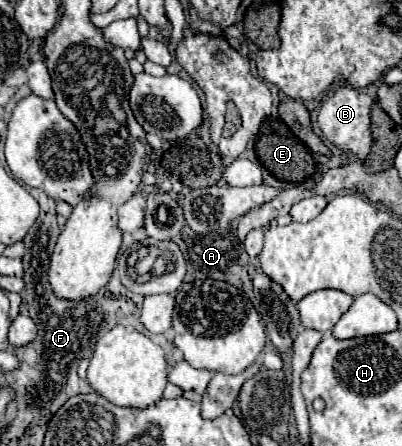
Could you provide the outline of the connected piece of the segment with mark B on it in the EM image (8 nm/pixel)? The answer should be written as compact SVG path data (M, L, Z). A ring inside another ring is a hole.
M338 88L330 98L324 100L320 106L318 114L318 126L324 132L324 136L336 144L338 148L354 152L360 160L364 160L370 152L372 146L372 136L370 136L370 106L372 98L356 88Z

